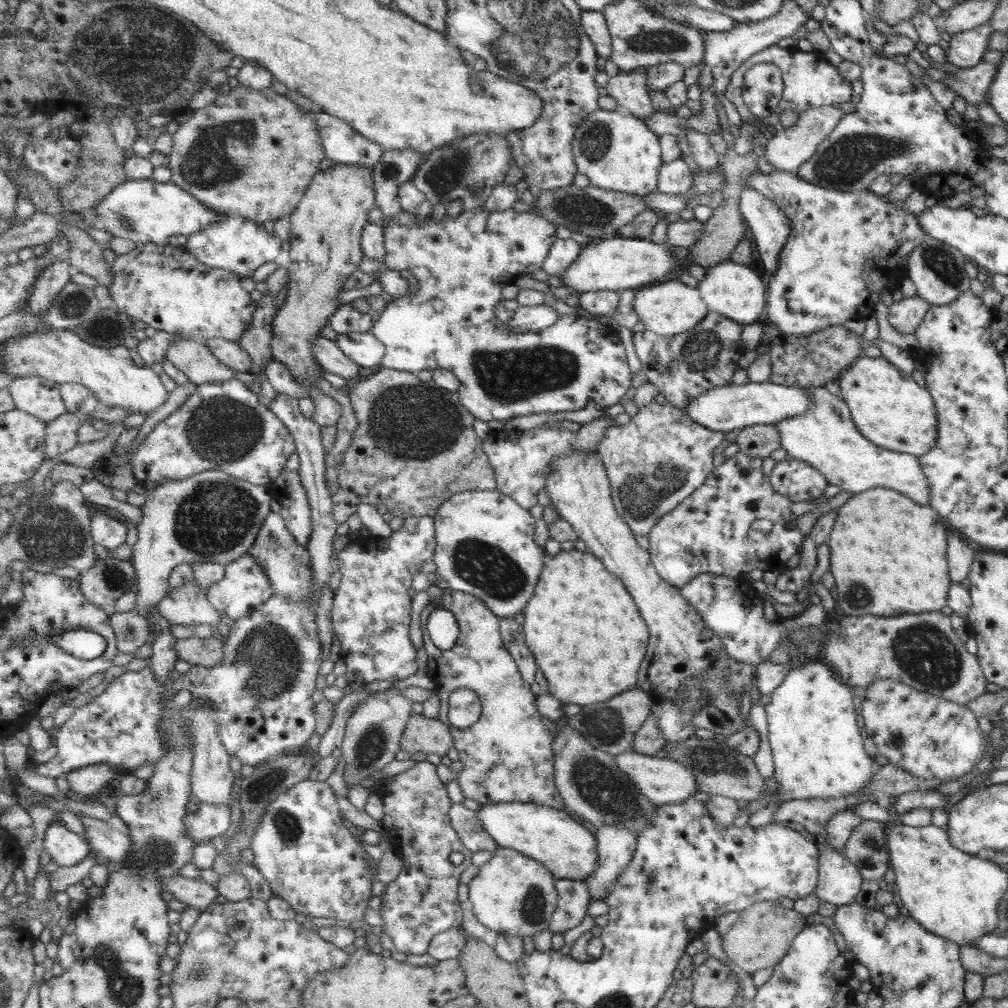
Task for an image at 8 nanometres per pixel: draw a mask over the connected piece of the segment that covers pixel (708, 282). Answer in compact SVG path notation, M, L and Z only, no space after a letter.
M731 260L708 268L697 289L701 291L710 311L726 315L726 318L734 319L742 325L756 322L766 306L767 287L754 268Z

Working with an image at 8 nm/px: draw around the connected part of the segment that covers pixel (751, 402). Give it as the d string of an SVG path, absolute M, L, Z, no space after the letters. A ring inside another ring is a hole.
M748 382L742 386L732 385L710 388L694 398L683 412L691 422L707 430L729 433L753 425L774 425L788 418L803 416L811 404L805 388L786 387L773 382Z

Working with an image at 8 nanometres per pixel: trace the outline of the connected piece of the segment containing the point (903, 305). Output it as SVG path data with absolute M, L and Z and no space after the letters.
M896 296L888 310L888 321L901 333L912 334L920 326L924 314L928 312L931 304L920 296Z

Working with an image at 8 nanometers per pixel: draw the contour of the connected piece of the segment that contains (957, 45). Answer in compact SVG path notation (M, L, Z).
M988 23L951 35L952 40L944 45L947 65L937 65L943 69L972 68L982 61L989 48L989 37L994 27Z

